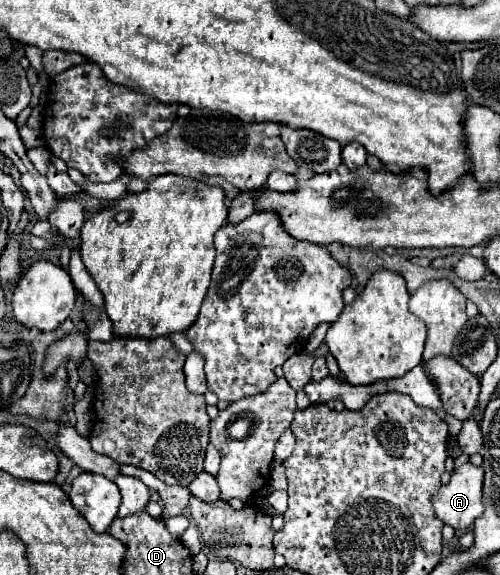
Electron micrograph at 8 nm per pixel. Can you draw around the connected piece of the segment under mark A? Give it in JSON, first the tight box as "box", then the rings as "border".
{"box":[432,464,484,530],"border":[[[462,464],[454,470],[452,480],[432,496],[436,518],[454,530],[466,530],[484,510],[482,506],[484,470],[474,464]]]}

